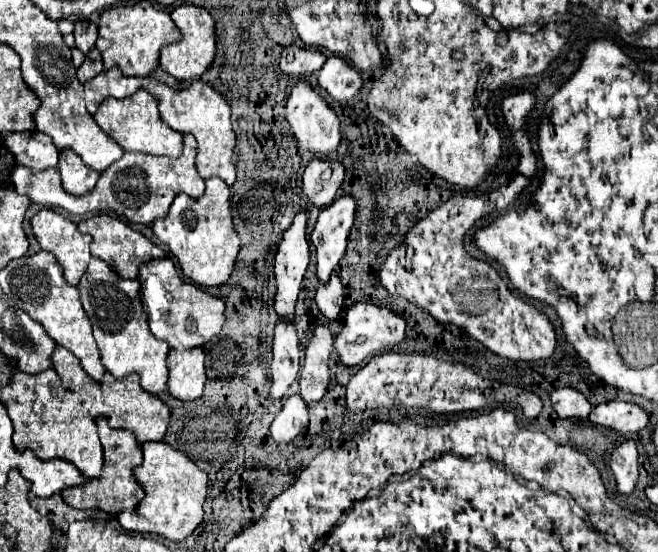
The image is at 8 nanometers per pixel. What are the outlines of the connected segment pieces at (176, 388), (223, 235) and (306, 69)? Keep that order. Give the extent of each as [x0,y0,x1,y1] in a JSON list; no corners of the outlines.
[[169,348,205,400],[151,178,239,288],[279,46,325,76]]

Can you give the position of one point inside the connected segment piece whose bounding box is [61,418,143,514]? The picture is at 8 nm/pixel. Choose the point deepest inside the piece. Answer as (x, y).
(115, 490)

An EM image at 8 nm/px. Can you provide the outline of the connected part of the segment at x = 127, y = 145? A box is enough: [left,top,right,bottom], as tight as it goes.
[95,90,183,158]

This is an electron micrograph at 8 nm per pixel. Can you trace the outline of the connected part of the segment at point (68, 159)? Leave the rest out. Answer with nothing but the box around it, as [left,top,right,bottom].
[59,150,99,196]

